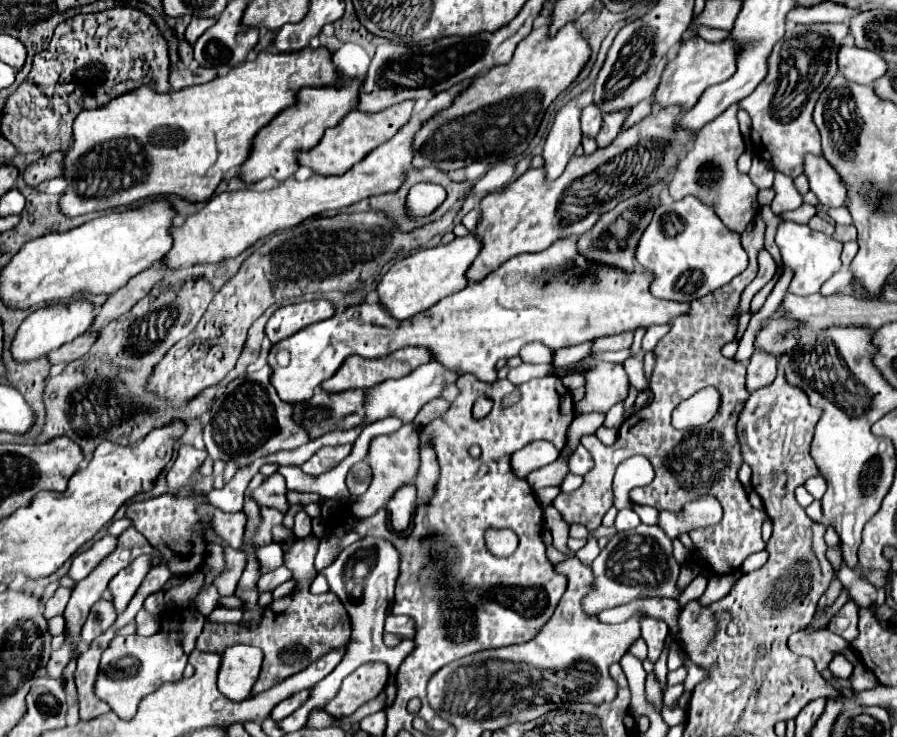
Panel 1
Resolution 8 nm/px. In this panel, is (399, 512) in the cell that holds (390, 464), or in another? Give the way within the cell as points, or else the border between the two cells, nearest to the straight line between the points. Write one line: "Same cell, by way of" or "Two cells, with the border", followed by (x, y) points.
Two cells, with the border (386, 509), (388, 501), (397, 493), (397, 490), (400, 487), (402, 487), (402, 485), (415, 482)

